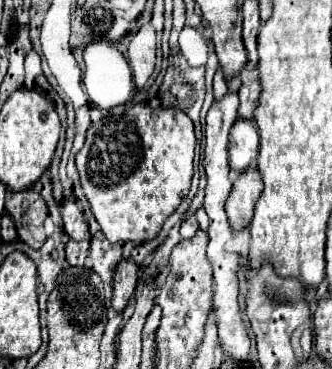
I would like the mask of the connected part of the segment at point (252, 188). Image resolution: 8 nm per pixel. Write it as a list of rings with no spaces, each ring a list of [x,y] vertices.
[[[255,165],[245,169],[245,173],[241,173],[235,179],[233,189],[229,193],[229,201],[225,205],[229,223],[233,229],[241,229],[241,227],[249,225],[249,221],[253,219],[255,201],[259,199],[261,189],[263,189],[263,181],[261,181],[261,175],[257,173]]]

